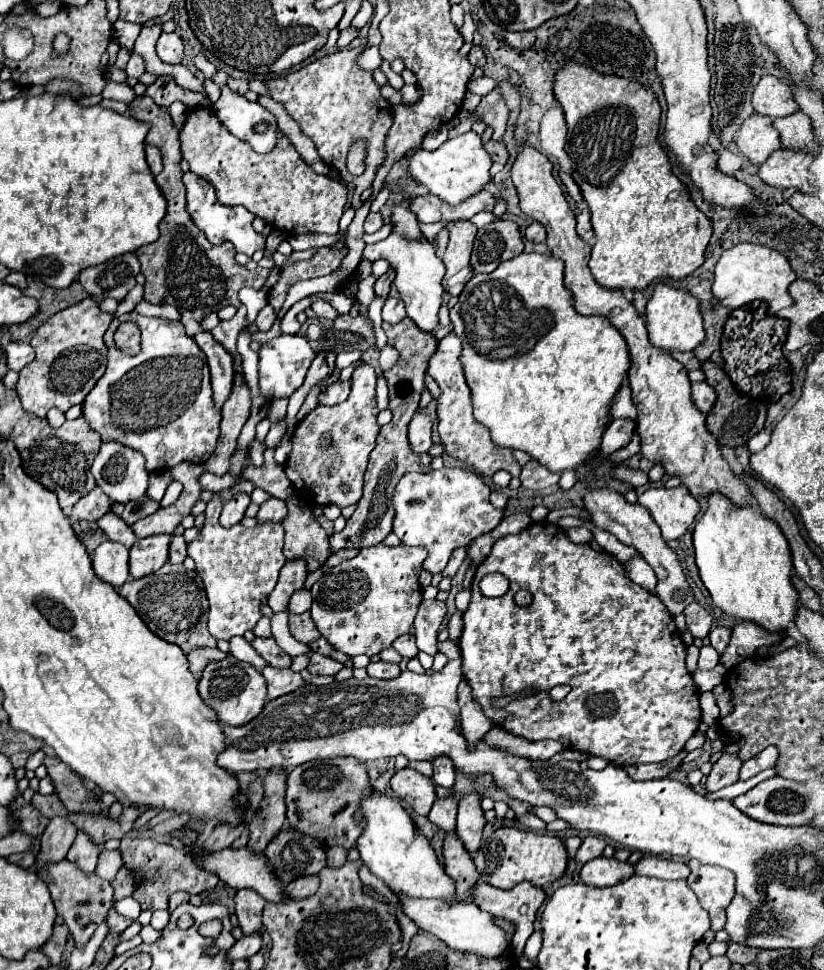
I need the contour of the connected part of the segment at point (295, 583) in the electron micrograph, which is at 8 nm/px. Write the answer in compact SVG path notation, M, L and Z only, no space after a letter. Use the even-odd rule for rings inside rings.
M298 559L298 563L288 561L280 571L280 579L278 579L274 591L268 597L270 609L274 613L286 611L286 605L288 605L292 593L304 587L304 579L306 579L306 563L304 563L304 559Z

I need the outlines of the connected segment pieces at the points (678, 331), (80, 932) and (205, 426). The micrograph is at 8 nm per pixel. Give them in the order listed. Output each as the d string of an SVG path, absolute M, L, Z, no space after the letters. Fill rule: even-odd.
M658 283L654 287L652 299L646 305L646 317L650 341L664 351L692 351L704 341L704 319L698 309L698 299L686 289L676 289Z
M66 859L62 863L50 863L38 875L42 881L46 881L46 885L52 893L52 901L56 905L56 913L64 919L64 923L74 939L74 945L84 947L88 943L88 939L94 935L94 931L98 929L98 925L106 919L106 913L114 903L112 885L108 881L96 877L94 873L82 873L74 863L70 863Z
M132 311L122 317L116 317L110 323L104 335L104 341L108 345L106 373L82 403L84 407L82 415L86 417L90 427L100 433L102 441L124 443L126 447L140 451L146 457L146 469L150 473L160 469L170 469L182 461L204 463L216 449L222 413L218 407L214 407L214 401L212 401L210 369L206 363L206 355L194 343L194 339L186 335L184 325L180 321L166 321L160 317L142 317L136 311ZM124 321L134 321L140 327L142 341L140 341L140 351L136 355L120 353L120 349L116 347L112 339L118 325Z

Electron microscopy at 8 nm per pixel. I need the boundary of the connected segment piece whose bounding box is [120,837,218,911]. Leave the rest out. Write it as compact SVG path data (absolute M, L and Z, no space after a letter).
M124 837L122 839L122 861L126 867L130 867L138 879L138 889L134 891L134 899L140 901L142 909L168 909L168 897L174 891L188 891L188 893L204 893L216 887L218 877L204 871L202 867L198 867L190 855L190 851L182 851L172 847L172 845L164 845L152 839L132 839L132 837Z

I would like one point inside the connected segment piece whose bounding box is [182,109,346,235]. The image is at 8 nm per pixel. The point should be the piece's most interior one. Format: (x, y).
(279, 187)

